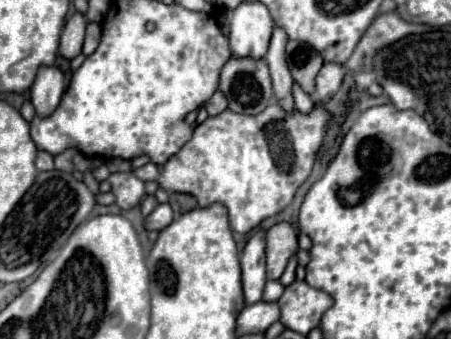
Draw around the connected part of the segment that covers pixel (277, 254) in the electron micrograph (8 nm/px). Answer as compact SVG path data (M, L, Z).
M276 223L266 233L266 275L280 279L288 259L298 251L296 229L290 223Z

